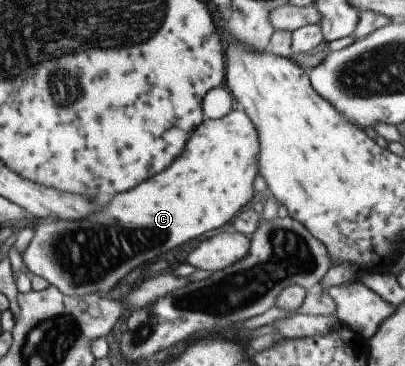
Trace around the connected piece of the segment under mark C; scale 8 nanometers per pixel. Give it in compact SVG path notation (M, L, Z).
M232 109L220 119L204 119L191 133L183 153L167 169L139 183L135 189L115 195L111 203L95 215L81 221L49 219L49 223L33 227L33 237L21 256L22 265L32 276L47 281L63 296L86 297L87 293L105 293L133 267L227 223L253 196L253 177L257 175L255 153L255 127L242 110Z

